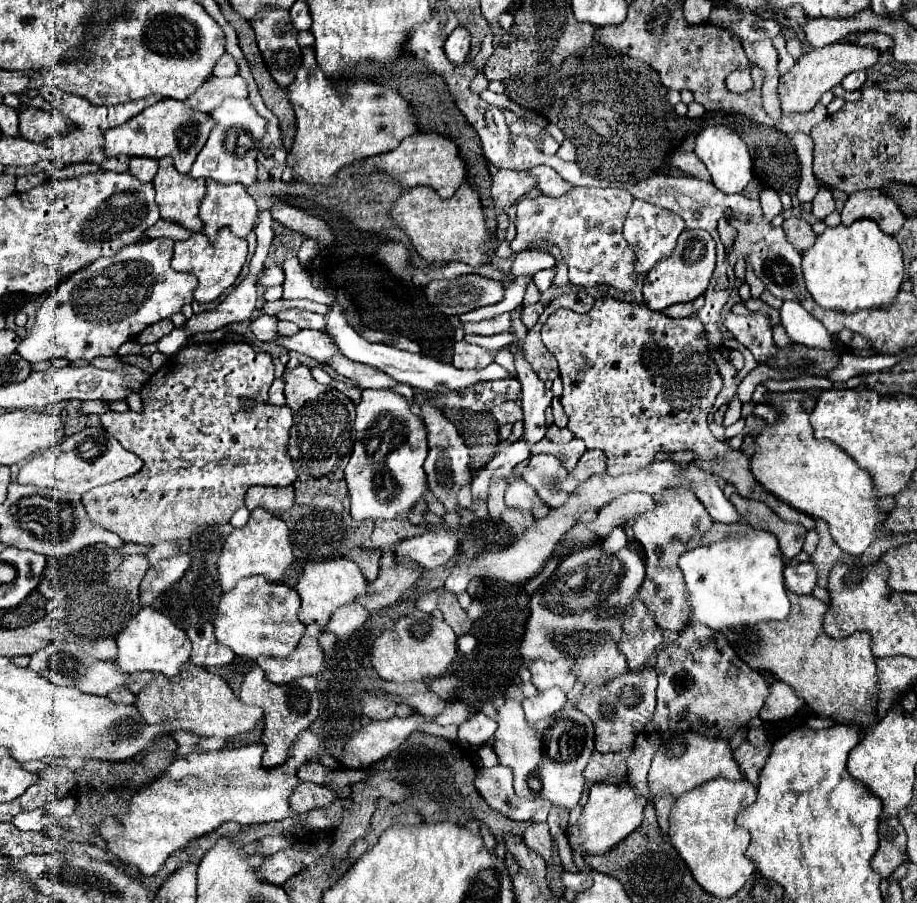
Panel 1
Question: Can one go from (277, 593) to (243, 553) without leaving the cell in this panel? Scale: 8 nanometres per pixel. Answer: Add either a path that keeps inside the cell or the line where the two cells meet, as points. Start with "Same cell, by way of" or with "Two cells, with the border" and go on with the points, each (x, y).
Two cells, with the border (223, 592), (233, 590), (234, 586), (242, 578), (257, 575), (266, 577), (270, 582), (282, 582)

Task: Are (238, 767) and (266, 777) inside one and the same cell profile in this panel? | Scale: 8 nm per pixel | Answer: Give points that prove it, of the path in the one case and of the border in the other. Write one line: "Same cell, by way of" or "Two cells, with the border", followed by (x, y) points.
Same cell, by way of (251, 776)

